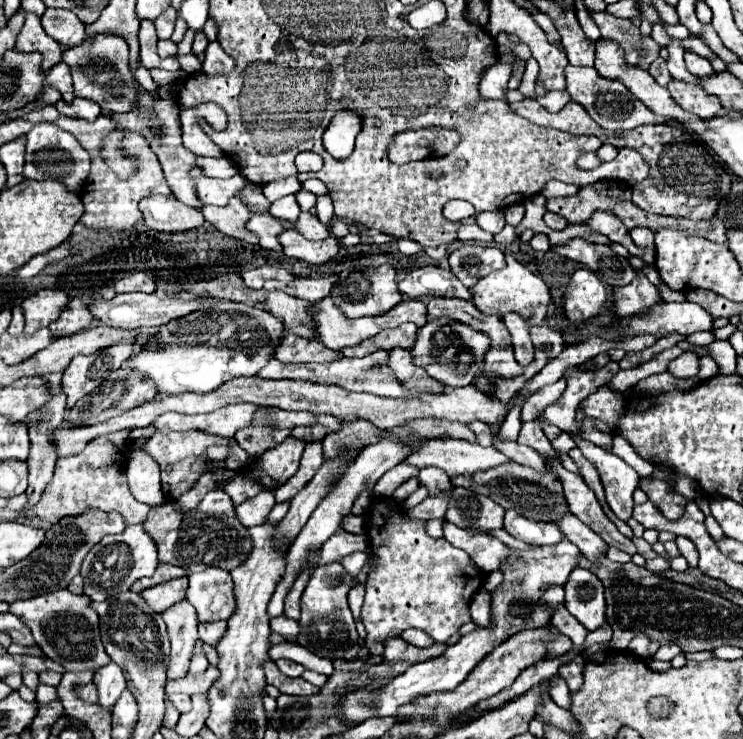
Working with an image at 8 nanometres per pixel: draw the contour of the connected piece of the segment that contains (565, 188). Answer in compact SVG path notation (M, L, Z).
M552 180L552 182L548 182L542 188L542 194L546 198L552 198L552 196L574 196L576 192L578 192L578 188L574 184L564 184L560 180Z

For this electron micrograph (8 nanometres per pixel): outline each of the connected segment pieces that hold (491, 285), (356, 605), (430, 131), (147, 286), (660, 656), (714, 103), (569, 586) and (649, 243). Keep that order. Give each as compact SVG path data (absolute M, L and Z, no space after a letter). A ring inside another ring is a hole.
M506 256L506 268L502 270L494 270L492 274L484 276L476 286L472 286L472 294L474 294L474 304L478 306L478 310L482 310L484 314L506 314L506 312L518 312L520 316L524 316L530 326L536 326L544 320L546 316L546 304L550 302L550 288L546 286L546 282L532 274L524 264L520 264L514 256Z
M358 584L356 588L352 588L352 590L348 592L348 604L352 615L356 620L361 617L361 608L363 606L364 596L365 585L363 584Z
M424 128L396 134L390 148L388 158L396 164L406 164L410 160L424 160L430 156L448 154L460 136L454 130L444 128Z
M128 272L116 282L116 292L154 292L156 284L146 272Z
M666 644L666 646L660 646L660 650L650 656L650 658L656 658L656 660L664 660L664 662L670 662L676 654L680 654L682 650L676 646L676 644Z
M672 80L668 84L668 90L680 108L684 108L686 112L690 112L698 118L714 118L722 110L718 98L708 94L700 86L692 86L692 84L686 84L680 80Z
M576 568L564 584L568 612L588 630L594 632L606 624L604 586L590 570Z
M634 228L630 232L630 236L638 248L652 248L652 250L656 248L654 246L654 234L648 228Z

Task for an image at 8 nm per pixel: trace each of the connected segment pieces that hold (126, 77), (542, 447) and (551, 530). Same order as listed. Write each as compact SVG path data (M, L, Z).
M94 34L74 48L62 52L62 60L70 66L74 78L74 92L80 98L94 100L104 112L128 112L136 102L134 78L128 70L128 44L120 36Z
M540 420L524 422L524 424L522 424L522 430L520 430L520 436L518 436L518 442L520 442L520 444L526 444L526 446L532 446L532 448L538 450L540 456L544 456L544 458L548 458L548 456L554 454L554 448L550 446L550 440L546 438Z
M508 510L504 520L506 520L506 530L514 538L524 540L528 544L546 546L546 544L558 544L558 542L566 540L566 536L560 532L560 528L556 524L526 520L524 516L516 514L516 510Z

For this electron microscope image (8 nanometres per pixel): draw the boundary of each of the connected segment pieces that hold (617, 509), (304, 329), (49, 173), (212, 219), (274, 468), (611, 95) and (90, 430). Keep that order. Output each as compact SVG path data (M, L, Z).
M570 434L570 436L576 446L580 446L584 456L598 468L600 480L606 490L606 500L608 500L612 512L620 520L628 520L632 516L632 508L634 508L632 492L638 486L636 470L630 464L626 464L622 458L618 458L616 454L610 454L575 434Z
M278 290L266 292L266 300L260 302L260 308L266 308L272 316L276 316L280 322L284 322L284 334L294 332L300 336L314 338L306 306L308 306L306 300L288 296Z
M36 124L26 134L26 162L24 178L26 180L58 180L68 190L80 194L90 172L90 154L80 146L80 142L66 130L60 130L54 124Z
M230 198L228 206L202 206L202 214L206 222L210 222L216 230L226 236L256 244L258 238L250 230L246 230L246 220L250 218L250 210L240 202L240 198Z
M288 436L284 442L280 442L280 446L266 450L266 454L258 458L258 466L280 486L296 474L304 446L304 440Z
M566 66L566 92L572 96L574 102L582 104L588 114L604 128L604 130L628 130L636 128L640 124L662 124L668 122L668 118L652 114L640 100L634 98L634 94L618 80L606 80L602 78L594 68L584 66Z
M258 376L252 378L232 378L232 382L224 382L224 386L216 388L214 392L208 394L178 394L178 396L164 396L156 398L150 402L144 402L138 408L132 408L104 424L96 426L66 426L60 424L60 428L54 432L54 444L58 448L58 456L62 458L64 454L78 454L84 450L86 442L110 434L116 430L124 428L144 428L150 426L160 414L174 410L174 412L184 412L184 414L204 414L204 412L214 412L226 404L232 402L250 402L258 406L278 406L282 410L308 410L312 414L324 412L332 414L338 420L354 420L354 418L366 418L374 422L374 426L380 426L380 430L392 430L396 426L402 426L404 422L410 420L420 420L420 418L436 418L436 420L448 420L448 422L472 422L472 420L482 420L486 424L498 424L504 420L506 412L510 410L510 404L502 404L500 400L490 400L486 394L476 390L476 386L464 386L464 388L450 388L448 394L418 394L410 398L380 398L374 394L364 394L364 392L348 392L342 390L340 386L322 386L314 382L304 382L304 380L264 380Z

